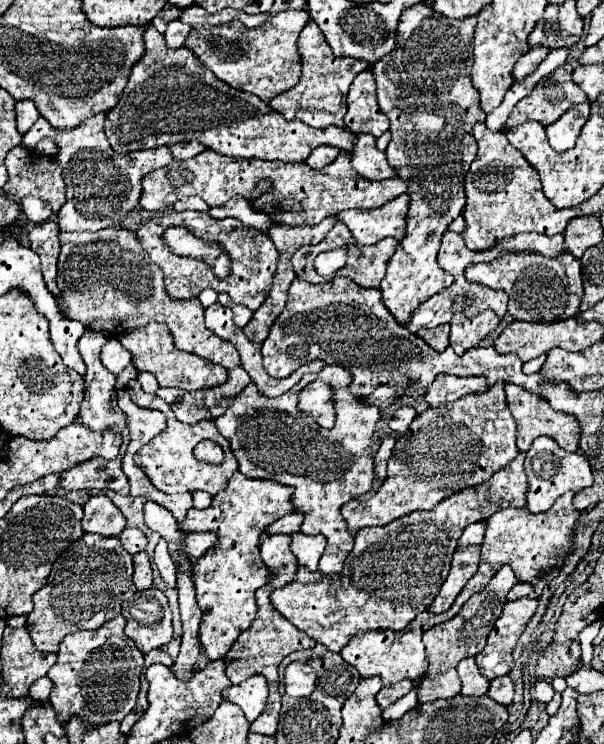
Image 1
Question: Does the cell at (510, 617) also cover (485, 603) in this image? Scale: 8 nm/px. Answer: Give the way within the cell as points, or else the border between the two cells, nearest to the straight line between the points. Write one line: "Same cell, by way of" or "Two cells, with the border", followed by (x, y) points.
Two cells, with the border (475, 657), (479, 655), (479, 652), (483, 651), (492, 627), (501, 615), (505, 602), (508, 601)

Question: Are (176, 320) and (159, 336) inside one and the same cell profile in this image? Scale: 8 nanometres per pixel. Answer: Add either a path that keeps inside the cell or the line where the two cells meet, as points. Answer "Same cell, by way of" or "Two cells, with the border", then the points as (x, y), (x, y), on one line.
Two cells, with the border (118, 337), (121, 337), (125, 332), (143, 328), (149, 322), (160, 322), (169, 327), (175, 346), (179, 350), (196, 354), (212, 362)

